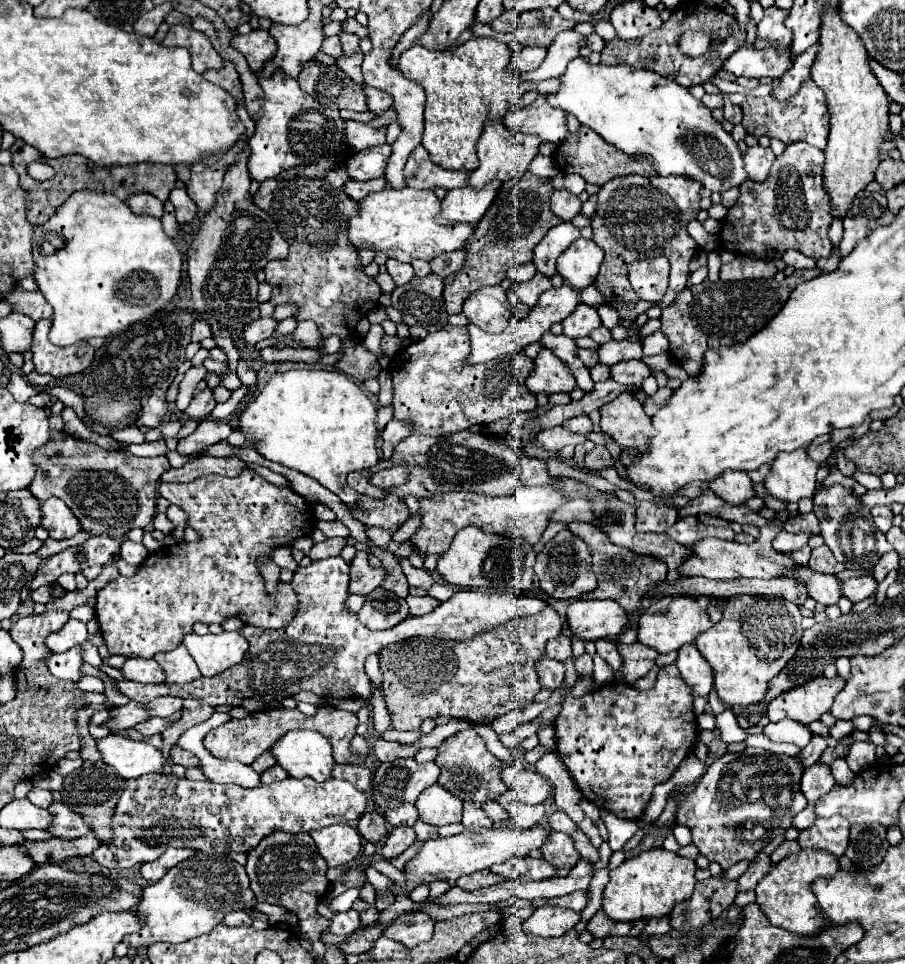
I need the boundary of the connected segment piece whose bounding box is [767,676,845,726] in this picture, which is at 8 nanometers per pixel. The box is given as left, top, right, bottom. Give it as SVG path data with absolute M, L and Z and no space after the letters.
M825 676L813 678L801 688L793 688L789 692L783 692L767 706L767 718L769 722L779 720L797 720L805 726L819 720L833 704L839 690L843 690L845 680L839 676L829 680Z

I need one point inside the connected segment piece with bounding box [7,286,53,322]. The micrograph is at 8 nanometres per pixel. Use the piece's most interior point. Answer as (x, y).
(33, 304)

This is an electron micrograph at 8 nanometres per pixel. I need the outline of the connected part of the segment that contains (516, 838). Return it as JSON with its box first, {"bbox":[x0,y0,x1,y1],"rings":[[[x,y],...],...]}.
{"bbox":[393,824,549,894],"rings":[[[535,824],[533,828],[521,830],[515,826],[491,826],[491,828],[481,828],[475,832],[461,832],[457,836],[449,836],[449,838],[437,838],[437,840],[427,840],[421,848],[421,852],[407,862],[407,866],[403,868],[405,876],[407,876],[407,884],[405,888],[395,886],[393,892],[401,894],[401,892],[411,892],[419,882],[431,884],[437,878],[451,878],[457,880],[463,874],[475,874],[479,870],[487,870],[493,864],[501,864],[503,860],[509,860],[513,856],[523,858],[529,854],[529,850],[533,848],[541,848],[541,844],[545,844],[545,840],[549,838],[549,828],[543,824]]]}

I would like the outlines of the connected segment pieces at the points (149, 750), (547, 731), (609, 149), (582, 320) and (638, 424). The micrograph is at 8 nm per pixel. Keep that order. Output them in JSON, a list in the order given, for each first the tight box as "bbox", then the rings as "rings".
[{"bbox":[97,734,167,778],"rings":[[[109,734],[103,740],[97,740],[97,748],[103,754],[103,762],[113,766],[123,778],[137,778],[143,774],[163,774],[167,760],[161,750],[149,742],[135,742],[123,736]]]},{"bbox":[537,724,555,750],"rings":[[[539,724],[539,730],[537,730],[537,736],[539,736],[539,744],[547,750],[555,750],[555,726],[553,724]]]},{"bbox":[555,128,635,184],"rings":[[[581,128],[579,134],[567,134],[567,138],[559,144],[557,152],[555,152],[555,158],[557,158],[557,164],[561,170],[565,172],[577,172],[581,174],[587,182],[595,182],[595,184],[605,184],[609,182],[611,178],[615,176],[623,176],[627,174],[625,172],[625,166],[627,164],[633,164],[635,158],[633,156],[627,156],[625,152],[613,148],[611,144],[607,144],[599,134],[595,134],[593,130],[589,128]]]},{"bbox":[561,302,601,338],"rings":[[[581,302],[575,308],[575,312],[569,318],[565,318],[561,324],[563,324],[563,334],[565,336],[569,336],[569,338],[583,338],[583,336],[589,336],[591,330],[599,328],[601,320],[599,320],[597,308],[587,306],[587,304]]]},{"bbox":[601,392,653,448],"rings":[[[629,392],[619,394],[615,400],[605,404],[601,410],[601,430],[609,434],[621,448],[647,448],[649,432],[653,432],[651,418],[645,414],[643,404]]]}]

